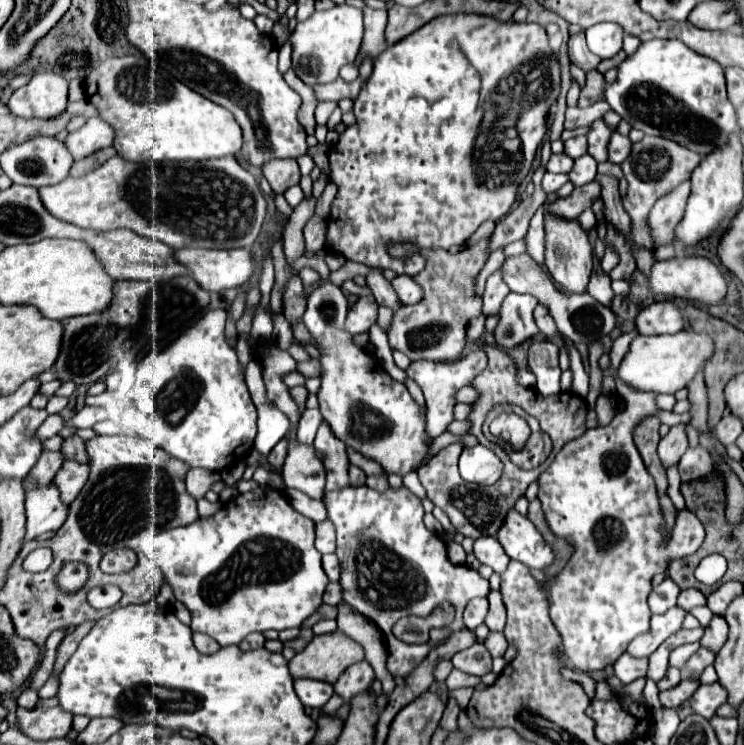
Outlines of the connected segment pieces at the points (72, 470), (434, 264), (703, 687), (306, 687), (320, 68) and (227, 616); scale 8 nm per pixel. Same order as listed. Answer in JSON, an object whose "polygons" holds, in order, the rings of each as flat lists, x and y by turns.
{"polygons":[[[70,460,62,464,58,474,54,476,54,486,60,492,62,504,70,504,74,496,78,496,78,492,82,490,82,484,86,484,86,476,88,476,86,464,78,464]],[[488,240,478,242,474,248,464,248,458,254,450,254,448,250,442,250,442,248,434,252,424,252,424,256,428,258,428,264,420,274,414,276,414,282,420,282,420,288,424,290,424,298,414,306,402,306,400,310,394,312,386,330,392,350,406,354,412,362,418,362,418,360,444,362,444,360,454,360,460,356,464,348,468,320,478,316,482,308,482,300,474,294,474,280,486,262,486,250,488,250]],[[716,682,716,684,700,684,698,690,690,698,690,708,694,714,712,718,716,708,726,702,726,690]],[[310,678,294,680,294,690,296,690,300,702,304,706,312,706,312,708,322,708,334,694,332,684,320,682,320,680,310,680]],[[348,4,334,6,324,12,314,12,308,20,298,22,292,34,292,68,296,76,308,86,324,84,338,78,344,64,354,62,364,36,364,14]],[[260,488,258,494,254,494,254,492,250,492,250,494,238,494,232,502,224,504,214,516,210,516,210,518,198,518,194,524,188,524,188,526,182,526,182,528,172,528,172,530,144,528,140,533,141,536,145,535,145,547,148,549,146,550,146,554,162,570,164,580,174,590,174,596,190,610,190,614,192,614,190,628,194,632,202,632,202,634,212,636,220,646,238,646,252,632,286,630,286,628,300,626,322,604,322,594,324,594,324,588,328,586,328,578,326,578,326,574,322,570,322,564,320,564,320,552,314,548,314,522,308,520,306,516,298,514,292,508,292,504,286,500,286,496,280,494,274,488]]]}

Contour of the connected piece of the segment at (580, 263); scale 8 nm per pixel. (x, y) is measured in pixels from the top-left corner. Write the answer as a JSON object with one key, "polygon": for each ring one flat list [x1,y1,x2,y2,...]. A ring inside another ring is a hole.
{"polygon":[[548,212,544,214,544,222,546,222,546,266,550,276,566,296,586,294,588,280,592,274,592,246,588,242,588,234,580,228,576,220,558,220]]}

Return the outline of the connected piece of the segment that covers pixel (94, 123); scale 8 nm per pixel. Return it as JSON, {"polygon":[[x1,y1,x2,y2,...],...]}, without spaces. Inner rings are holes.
{"polygon":[[94,116,94,118,88,118,82,128,78,128,76,132,70,132,64,140,64,146,68,148,74,160,82,160,94,154,96,150,112,146,112,140,114,140,112,128,104,120]]}

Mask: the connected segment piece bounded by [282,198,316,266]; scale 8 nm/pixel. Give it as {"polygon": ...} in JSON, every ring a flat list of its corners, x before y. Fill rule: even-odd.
{"polygon":[[302,200,302,204,298,208,294,208,292,216,288,218,286,226,284,226,284,234,282,234,282,248,284,248,284,256,286,262,292,266,296,262,296,258,300,258,305,251,304,236,302,236,302,228,308,222,308,218,314,214,314,206,316,200]]}

